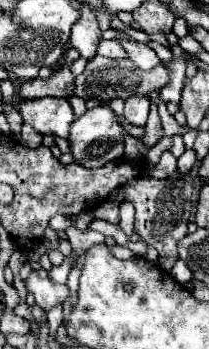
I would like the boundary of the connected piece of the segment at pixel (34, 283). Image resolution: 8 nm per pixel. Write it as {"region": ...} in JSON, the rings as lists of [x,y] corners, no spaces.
{"region":[[[31,270],[31,274],[25,278],[25,288],[35,296],[37,306],[41,306],[45,312],[57,306],[57,302],[65,302],[69,296],[67,284],[55,284],[49,278],[41,278],[35,270]]]}

